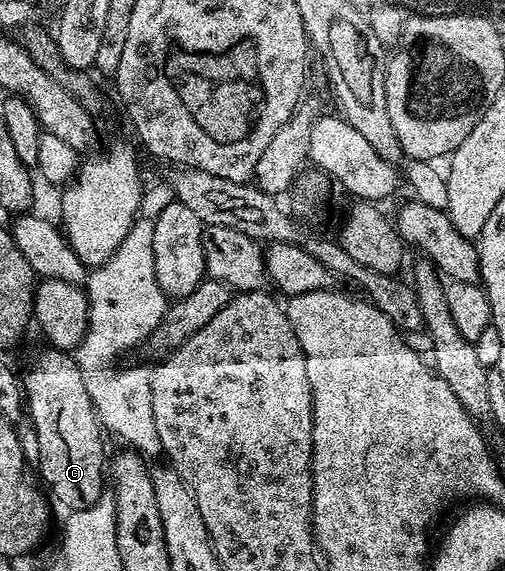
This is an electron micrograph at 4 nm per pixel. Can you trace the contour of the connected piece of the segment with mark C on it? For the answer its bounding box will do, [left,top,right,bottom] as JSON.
[21,347,107,510]

